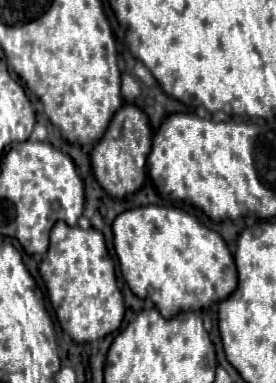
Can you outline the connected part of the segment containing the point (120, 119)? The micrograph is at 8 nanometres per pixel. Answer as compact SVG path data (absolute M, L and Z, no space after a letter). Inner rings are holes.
M124 103L122 109L112 117L106 135L94 145L92 151L92 171L100 187L114 199L122 199L130 193L142 189L146 179L146 159L152 149L152 129L148 117L136 105Z

